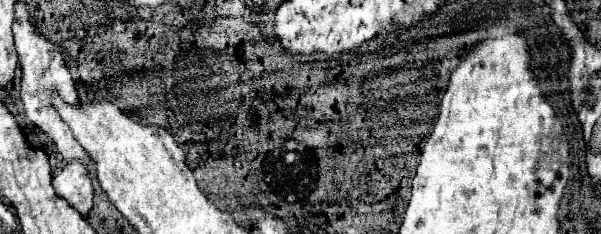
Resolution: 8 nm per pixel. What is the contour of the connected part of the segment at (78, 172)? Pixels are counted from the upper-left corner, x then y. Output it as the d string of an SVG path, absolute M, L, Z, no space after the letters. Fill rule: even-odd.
M71 160L65 168L53 178L53 186L59 196L67 198L67 202L87 216L93 206L93 186L87 168L79 160Z

